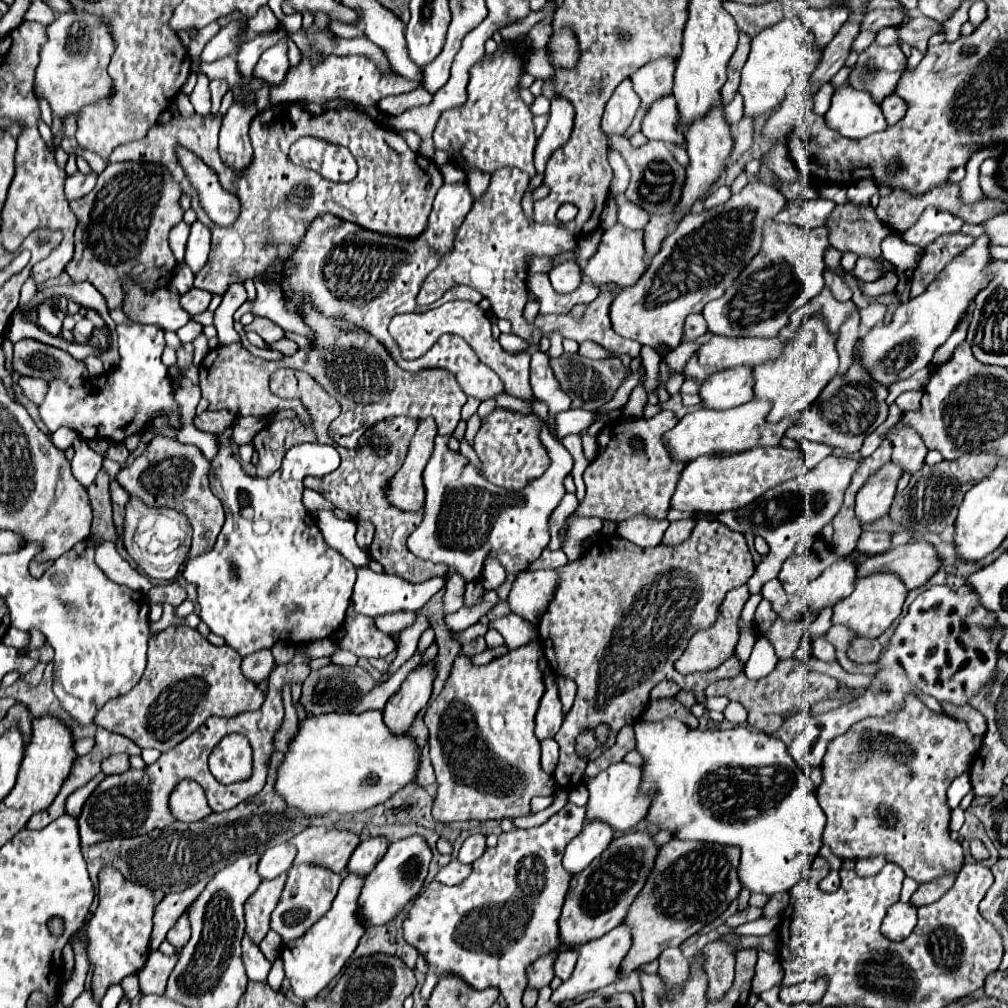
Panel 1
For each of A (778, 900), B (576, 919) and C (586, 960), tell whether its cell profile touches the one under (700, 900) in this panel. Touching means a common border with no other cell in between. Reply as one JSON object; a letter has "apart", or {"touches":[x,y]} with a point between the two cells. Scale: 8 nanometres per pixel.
{"A":"apart","B":{"touches":[642,886]},"C":{"touches":[628,950]}}

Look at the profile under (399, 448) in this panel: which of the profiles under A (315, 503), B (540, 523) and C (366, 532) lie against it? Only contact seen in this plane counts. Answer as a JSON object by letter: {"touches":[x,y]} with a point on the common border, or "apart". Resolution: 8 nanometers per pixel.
{"A":{"touches":[322,495]},"B":{"touches":[415,554]},"C":{"touches":[369,522]}}

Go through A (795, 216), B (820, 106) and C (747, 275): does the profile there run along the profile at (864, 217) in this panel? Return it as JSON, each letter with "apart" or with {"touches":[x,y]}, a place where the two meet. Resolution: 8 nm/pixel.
{"A":{"touches":[831,213]},"B":"apart","C":{"touches":[828,234]}}

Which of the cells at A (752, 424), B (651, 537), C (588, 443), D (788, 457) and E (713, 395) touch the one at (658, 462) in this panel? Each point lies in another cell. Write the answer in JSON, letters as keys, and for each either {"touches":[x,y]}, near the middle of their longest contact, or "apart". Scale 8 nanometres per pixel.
{"A":{"touches":[666,447]},"B":{"touches":[642,514]},"C":{"touches":[597,449]},"D":{"touches":[676,485]},"E":"apart"}

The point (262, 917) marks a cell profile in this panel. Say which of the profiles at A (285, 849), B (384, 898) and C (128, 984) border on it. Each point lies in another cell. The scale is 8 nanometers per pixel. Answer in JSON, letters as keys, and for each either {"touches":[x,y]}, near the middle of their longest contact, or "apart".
{"A":{"touches":[273,878]},"B":"apart","C":"apart"}

